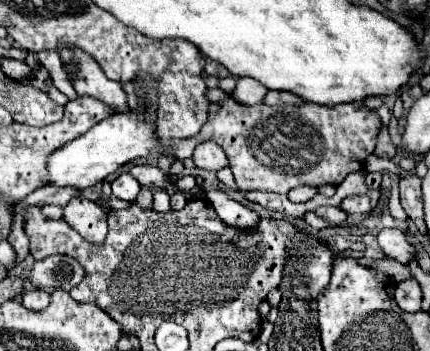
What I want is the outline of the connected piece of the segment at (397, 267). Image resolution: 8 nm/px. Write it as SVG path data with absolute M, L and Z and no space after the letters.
M379 258L379 260L373 260L373 264L369 264L371 270L377 270L377 272L383 272L391 278L395 278L397 282L409 278L409 268L405 264L399 264L397 260L391 260L391 258Z

